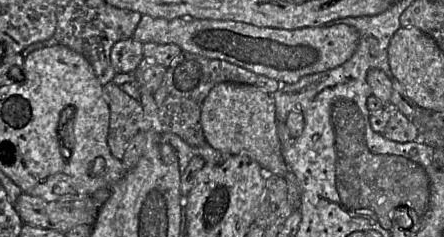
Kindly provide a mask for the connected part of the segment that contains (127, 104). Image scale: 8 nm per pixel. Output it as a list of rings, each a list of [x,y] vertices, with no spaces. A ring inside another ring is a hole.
[[[112,81],[103,86],[109,104],[110,120],[107,143],[111,154],[122,160],[131,139],[139,132],[151,129],[142,105]]]

